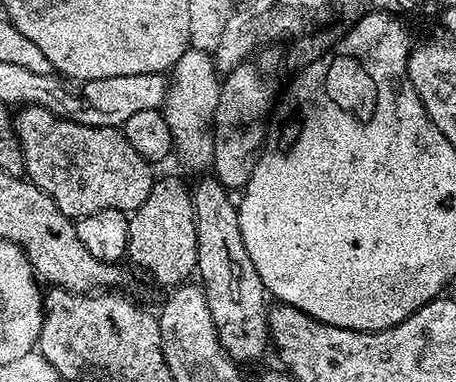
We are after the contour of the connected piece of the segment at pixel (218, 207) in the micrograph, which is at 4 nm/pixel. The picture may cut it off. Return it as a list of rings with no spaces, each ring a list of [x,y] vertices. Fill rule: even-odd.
[[[200,176],[191,187],[196,221],[198,256],[196,274],[204,287],[206,304],[210,304],[210,316],[222,348],[237,364],[256,362],[270,350],[268,332],[269,295],[242,244],[240,211],[233,195],[215,176]],[[208,177],[208,178],[204,178]]]

